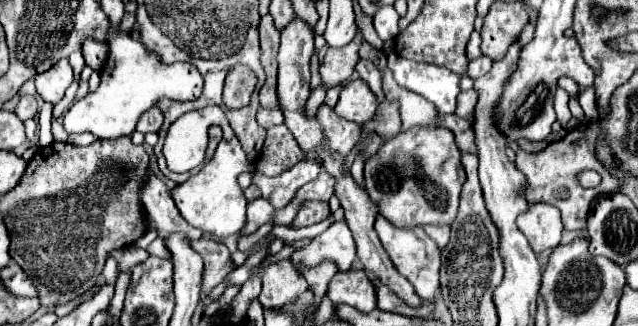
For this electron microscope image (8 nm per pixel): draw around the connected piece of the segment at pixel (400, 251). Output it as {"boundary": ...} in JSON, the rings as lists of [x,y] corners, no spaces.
{"boundary":[[[378,215],[376,217],[376,233],[388,253],[388,257],[392,259],[394,267],[414,285],[416,289],[416,295],[422,299],[422,301],[432,301],[436,291],[440,289],[440,249],[436,247],[436,243],[432,243],[426,235],[424,235],[424,229],[422,227],[414,227],[414,229],[398,229],[394,227],[386,217]]]}

